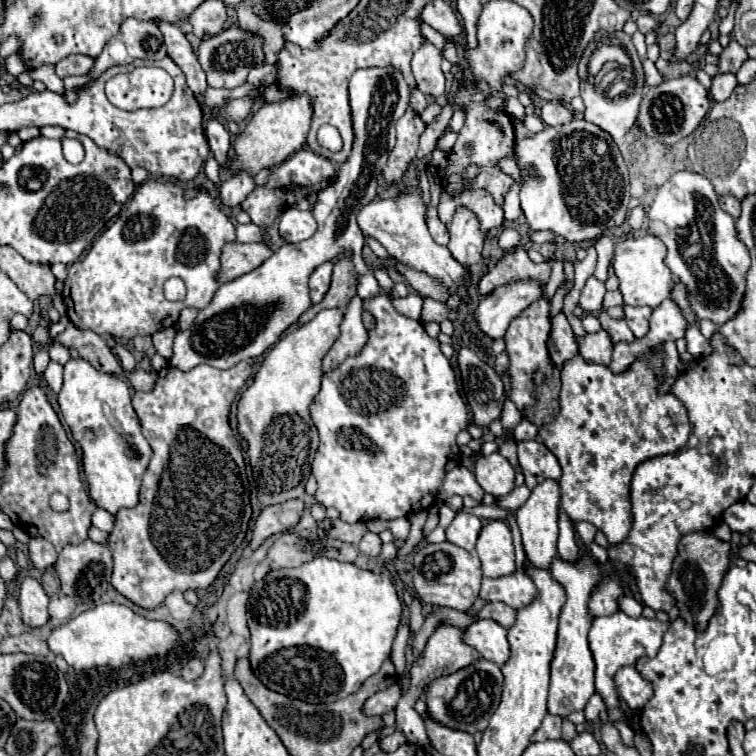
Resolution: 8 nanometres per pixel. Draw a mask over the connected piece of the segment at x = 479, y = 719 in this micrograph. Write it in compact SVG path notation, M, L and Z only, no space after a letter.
M478 660L476 664L470 664L468 668L462 668L456 674L436 678L426 688L426 704L428 704L428 718L452 728L462 730L468 734L484 732L488 728L488 722L492 718L492 712L500 704L502 694L502 670L494 662Z

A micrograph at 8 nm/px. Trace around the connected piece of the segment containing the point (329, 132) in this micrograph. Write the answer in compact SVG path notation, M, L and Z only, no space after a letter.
M322 126L318 130L317 140L321 146L332 152L340 151L343 146L340 133L333 126Z

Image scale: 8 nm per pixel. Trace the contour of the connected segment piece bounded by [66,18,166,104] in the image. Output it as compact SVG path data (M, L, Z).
M128 18L128 20L124 20L124 24L120 26L120 32L114 34L114 36L106 42L104 52L96 58L94 68L92 68L92 72L90 72L90 80L88 80L82 88L66 90L66 102L68 102L68 104L74 104L76 98L78 98L78 94L80 94L82 90L92 88L92 84L102 76L102 72L106 72L106 70L112 68L112 66L130 64L130 62L136 60L136 58L142 58L142 60L162 60L164 56L166 56L166 46L164 46L164 36L162 36L160 28L158 28L156 24L152 24L152 22L142 22L142 20L136 20L136 18Z

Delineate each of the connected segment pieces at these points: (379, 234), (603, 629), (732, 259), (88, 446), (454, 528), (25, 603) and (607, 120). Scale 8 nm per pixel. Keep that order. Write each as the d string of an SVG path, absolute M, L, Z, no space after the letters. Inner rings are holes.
M414 192L414 194L406 194L400 196L398 200L374 200L370 204L366 204L360 214L358 214L358 226L364 234L376 238L390 256L402 260L404 264L416 268L416 270L424 270L430 276L438 278L440 282L444 282L444 286L454 294L456 288L462 284L462 276L466 272L464 266L460 266L452 254L448 252L446 246L440 246L432 240L428 228L426 228L426 206L422 202L422 192Z
M622 610L616 614L604 616L604 618L594 618L588 640L590 640L590 650L596 662L596 694L602 696L604 704L608 708L618 708L622 698L618 694L614 674L622 666L634 666L640 658L652 658L660 650L662 644L662 634L668 628L668 622L660 620L648 620L648 618L630 618Z
M678 170L676 174L672 174L662 186L658 186L656 198L648 210L648 230L666 244L668 254L664 262L672 270L672 274L688 286L698 320L708 318L718 326L724 324L724 320L730 320L740 308L740 300L744 294L744 272L748 270L750 260L748 250L736 238L732 216L728 216L718 206L718 196L714 192L712 182L706 176L696 174L692 170Z
M82 358L70 360L64 364L64 384L58 394L58 406L74 440L82 448L82 468L94 504L112 516L124 506L136 506L140 480L152 456L152 448L140 432L128 384L114 374L98 372Z
M458 514L452 524L446 528L446 540L472 552L474 550L474 544L476 544L476 538L480 534L480 518L472 516L472 514Z
M24 578L20 584L18 604L22 610L22 622L28 628L40 628L48 622L48 604L46 592L34 578Z
M616 32L614 38L620 42L620 46L626 50L626 54L630 56L630 60L632 60L632 64L634 64L636 90L634 90L632 94L628 94L628 96L618 96L618 98L612 98L612 100L606 98L604 94L600 94L600 92L596 90L596 86L594 86L594 84L590 82L590 78L588 78L588 62L590 62L592 52L596 50L596 42L592 42L592 44L586 48L586 52L584 52L584 56L582 56L580 64L578 64L578 74L580 74L580 86L582 86L582 100L584 100L584 106L586 106L586 110L584 110L584 120L600 126L602 130L606 130L606 132L618 142L620 138L624 138L624 134L628 132L628 128L632 128L632 124L634 124L634 120L636 120L636 116L638 116L638 106L640 106L640 100L642 100L642 86L644 86L644 80L642 80L642 78L644 78L644 72L642 72L642 64L640 64L640 58L638 58L638 54L636 54L634 46L632 46L630 36L626 36L624 32Z

